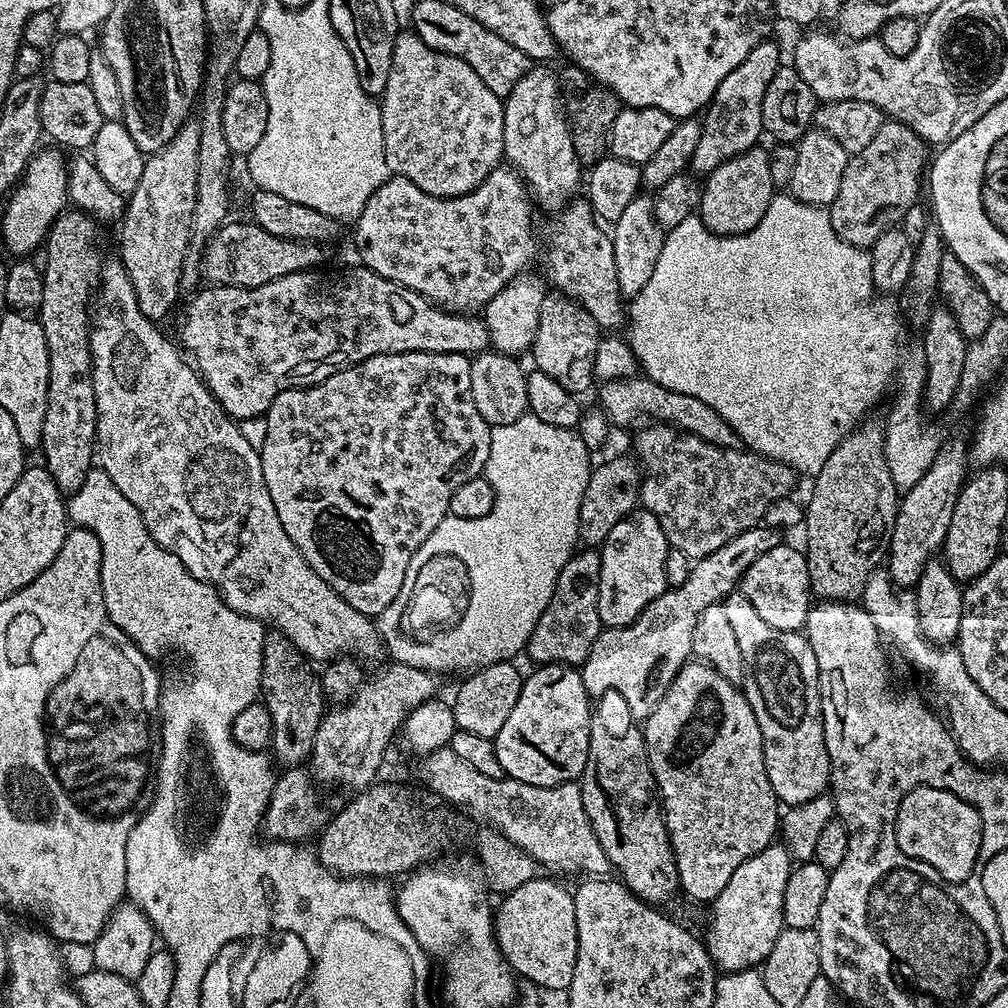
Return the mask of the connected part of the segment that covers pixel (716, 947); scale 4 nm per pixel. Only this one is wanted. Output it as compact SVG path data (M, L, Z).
M770 843L758 854L746 858L711 901L706 947L712 963L721 973L763 965L770 950L774 950L774 942L778 942L778 934L785 927L782 894L786 894L786 878L790 878L793 867L792 855L783 843Z

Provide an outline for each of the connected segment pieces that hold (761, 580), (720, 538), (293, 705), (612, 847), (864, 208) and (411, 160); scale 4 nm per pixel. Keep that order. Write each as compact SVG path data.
M787 543L766 550L750 565L740 579L738 590L750 598L750 606L758 610L758 615L770 626L787 632L800 632L803 629L810 607L810 578L808 577L808 558L799 547L788 548Z
M649 424L641 427L637 432L640 433L636 436L634 455L642 469L639 503L648 512L653 512L658 518L658 526L662 526L662 534L666 534L669 549L677 548L682 551L684 555L688 556L692 562L701 560L706 554L714 554L714 550L726 546L726 542L730 542L730 538L738 538L738 534L757 527L757 525L763 521L764 515L768 513L768 507L770 507L775 500L783 500L791 497L793 493L795 493L792 491L796 488L796 480L798 480L797 472L790 466L778 462L777 460L770 460L767 456L762 456L758 452L751 450L743 450L744 452L740 452L741 449L739 447L719 448L710 442L706 442L702 438L698 438L692 432L681 431L678 428L672 427L670 424Z
M272 630L265 635L262 658L264 665L260 680L260 696L262 703L268 708L272 723L271 759L284 768L303 765L312 755L320 718L326 711L324 691L317 673L308 672L309 665L305 657L283 633Z
M606 690L595 697L590 722L590 750L586 770L578 781L582 794L582 806L586 806L586 814L590 818L590 826L612 863L618 870L619 879L645 902L668 900L677 895L680 879L678 866L672 853L672 843L664 825L664 809L660 806L660 798L656 790L656 779L650 770L648 748L644 744L643 731L638 727L637 717L632 715L630 706L626 706L626 698L618 694L618 690Z
M889 119L885 122L871 142L849 159L846 174L842 174L838 198L834 198L830 206L832 225L837 234L854 246L871 249L880 235L899 225L903 221L904 211L921 199L922 177L929 160L929 145L914 134L914 130L899 120Z
M411 30L401 31L397 35L392 54L390 78L386 78L386 90L383 96L379 97L378 103L382 114L382 142L386 150L388 171L393 176L401 176L414 182L414 186L418 186L418 190L435 196L461 196L467 192L473 192L494 169L501 167L504 154L504 100L496 96L494 90L490 90L490 86L486 86L482 82L482 78L478 78L478 74L474 74L474 70L470 70L470 66L466 66L466 62L462 62L462 58L449 56L447 52L434 51Z

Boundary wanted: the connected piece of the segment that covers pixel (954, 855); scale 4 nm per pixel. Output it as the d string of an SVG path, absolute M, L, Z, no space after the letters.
M925 784L921 788L912 788L898 806L896 837L902 854L934 866L944 880L952 876L966 880L977 871L982 842L980 812L952 792Z

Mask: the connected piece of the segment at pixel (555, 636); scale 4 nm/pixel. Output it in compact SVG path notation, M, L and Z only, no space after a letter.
M588 546L577 550L562 566L558 582L542 618L534 626L526 645L526 656L541 664L583 665L590 654L602 625L598 618L598 582L600 581L600 553Z

